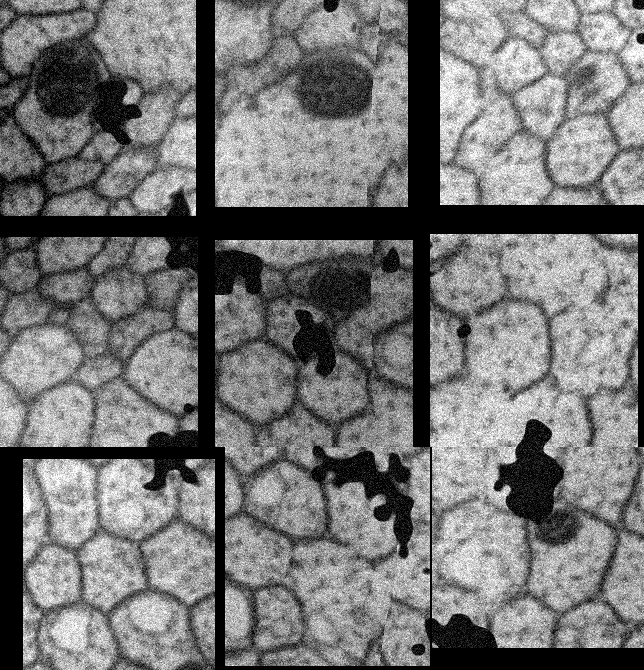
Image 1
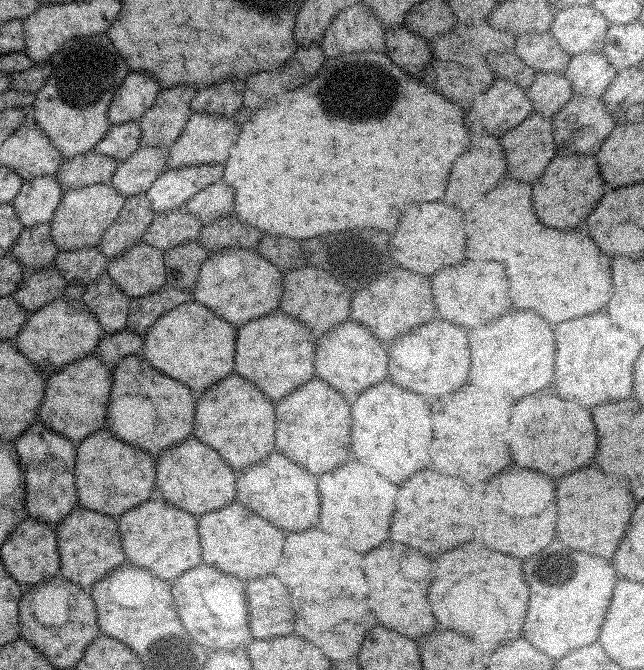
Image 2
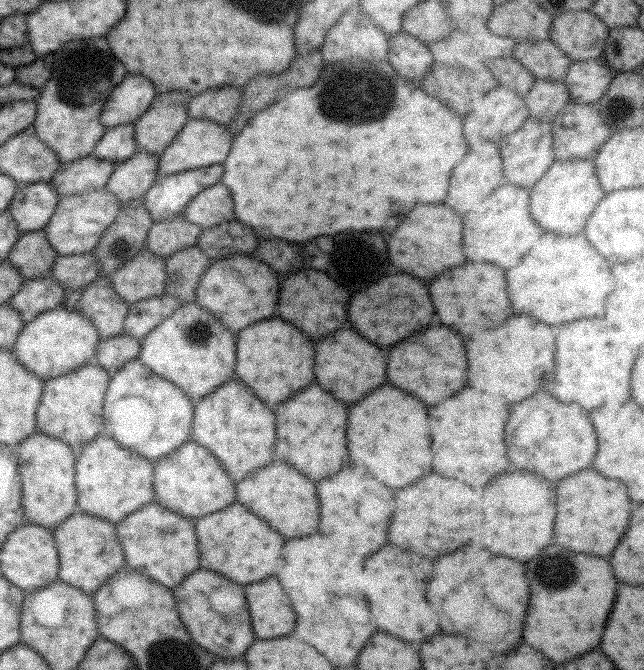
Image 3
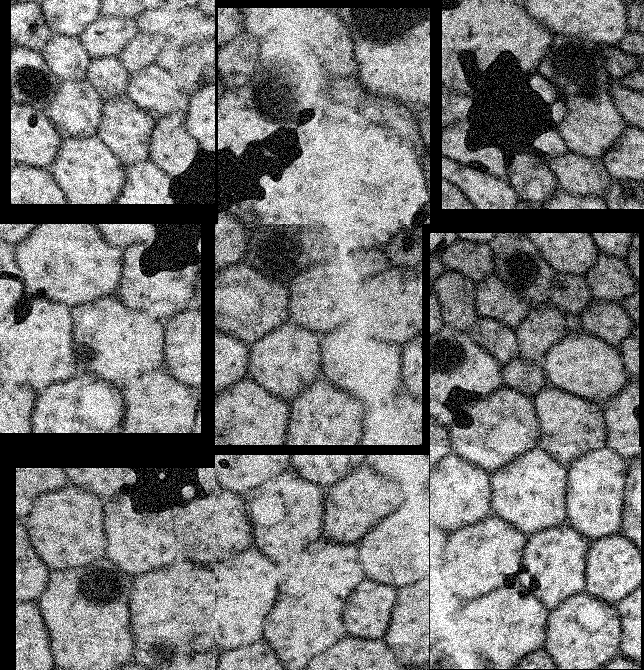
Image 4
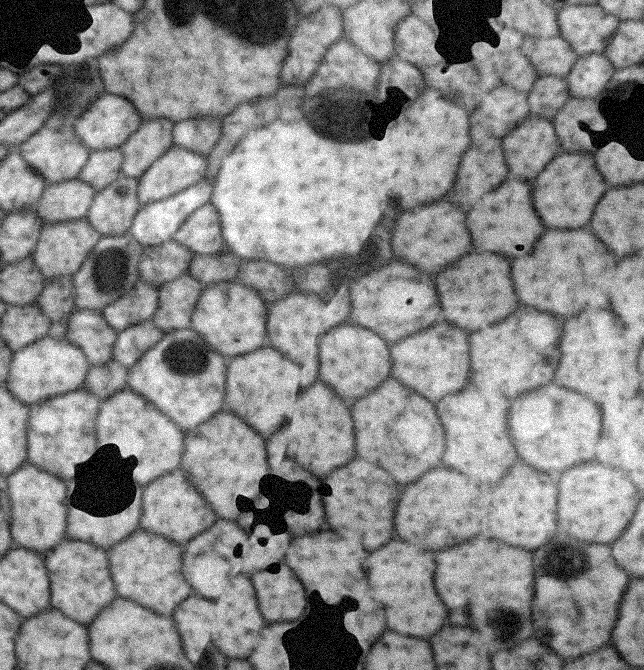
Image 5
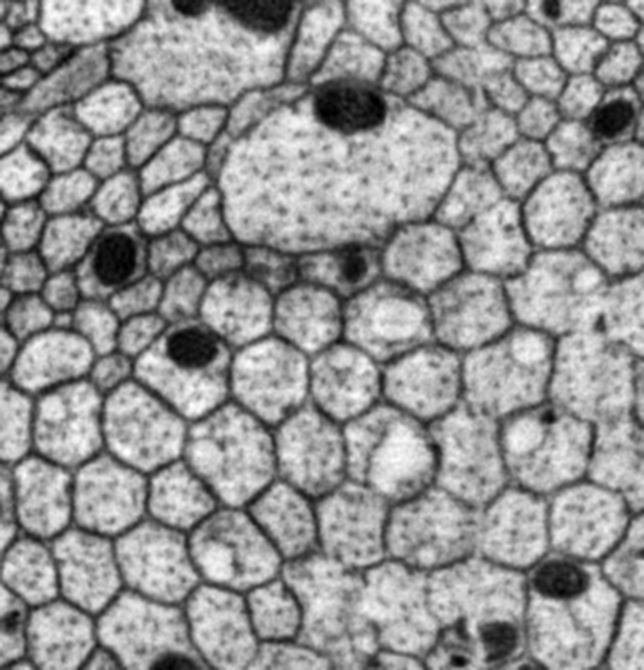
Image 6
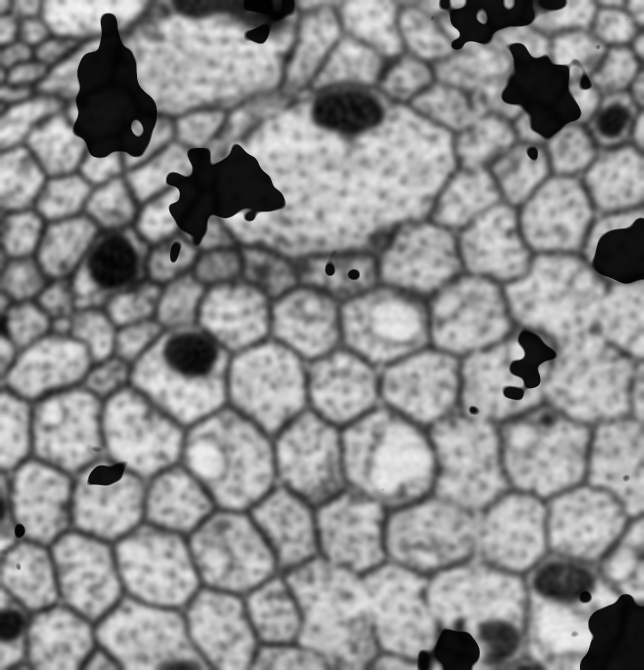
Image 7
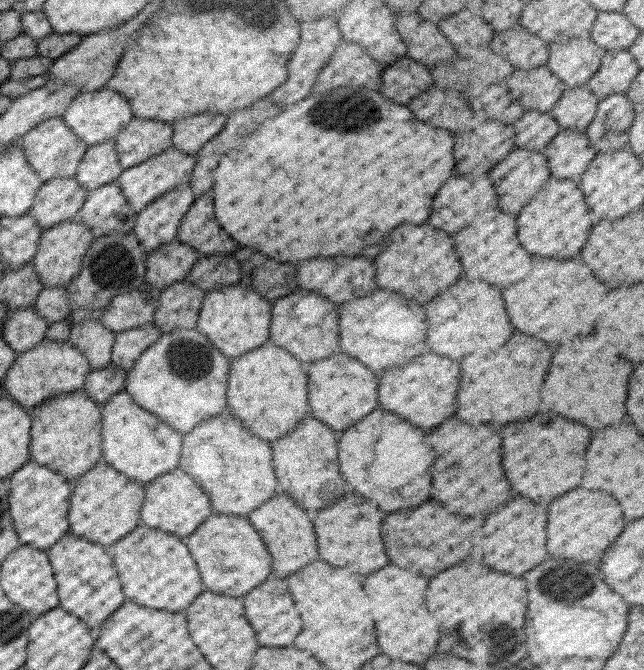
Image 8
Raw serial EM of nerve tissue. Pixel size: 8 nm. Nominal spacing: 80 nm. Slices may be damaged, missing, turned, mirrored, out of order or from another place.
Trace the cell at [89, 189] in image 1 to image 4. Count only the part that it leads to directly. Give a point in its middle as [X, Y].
[567, 245]

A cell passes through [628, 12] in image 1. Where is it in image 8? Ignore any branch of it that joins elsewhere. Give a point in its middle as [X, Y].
[618, 71]

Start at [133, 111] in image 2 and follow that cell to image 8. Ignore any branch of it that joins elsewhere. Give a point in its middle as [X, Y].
[95, 117]

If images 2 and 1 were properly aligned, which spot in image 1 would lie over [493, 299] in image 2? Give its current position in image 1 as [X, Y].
[488, 292]

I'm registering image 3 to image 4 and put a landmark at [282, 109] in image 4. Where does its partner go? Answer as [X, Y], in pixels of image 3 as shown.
[364, 111]

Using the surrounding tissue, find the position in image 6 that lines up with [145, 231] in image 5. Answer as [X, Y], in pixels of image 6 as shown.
[152, 215]

